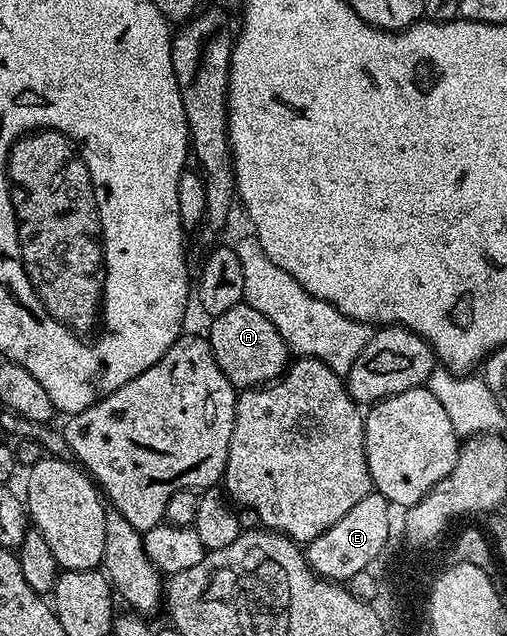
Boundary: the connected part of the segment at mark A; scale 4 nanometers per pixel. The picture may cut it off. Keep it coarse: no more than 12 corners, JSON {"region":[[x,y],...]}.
{"region":[[249,304],[214,316],[209,338],[235,388],[273,383],[286,341]]}

